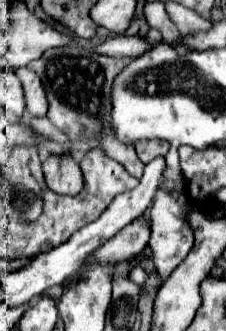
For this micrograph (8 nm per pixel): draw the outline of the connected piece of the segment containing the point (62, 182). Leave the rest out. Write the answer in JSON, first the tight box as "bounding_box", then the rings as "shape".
{"bounding_box":[44,156,82,194],"shape":[[[48,156],[44,160],[44,176],[56,194],[78,194],[82,190],[82,170],[72,156]]]}

